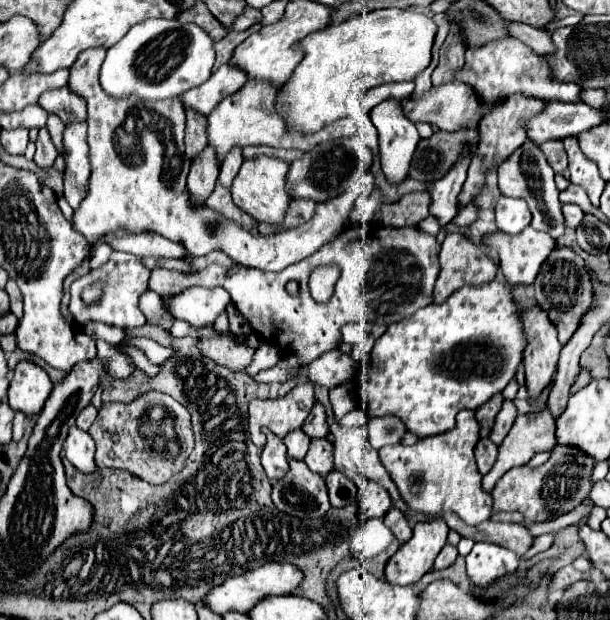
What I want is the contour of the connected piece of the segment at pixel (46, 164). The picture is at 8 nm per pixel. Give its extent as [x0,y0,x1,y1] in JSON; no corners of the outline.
[35,128,59,168]

